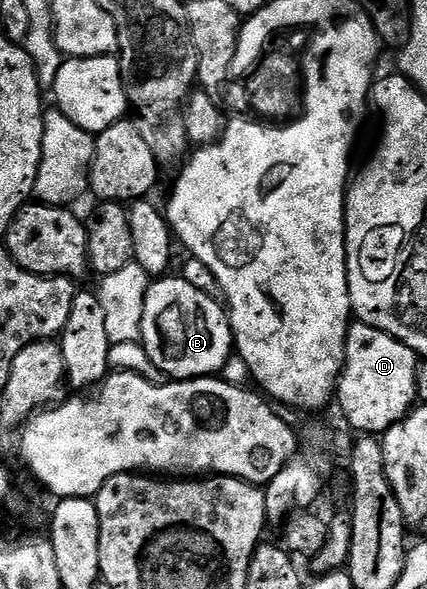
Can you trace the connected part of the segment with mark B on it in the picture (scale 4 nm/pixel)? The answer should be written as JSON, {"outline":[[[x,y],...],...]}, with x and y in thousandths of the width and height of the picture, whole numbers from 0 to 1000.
{"outline":[[[405,465],[351,480],[328,582],[337,584],[344,601],[354,601],[354,615],[363,615],[389,640],[407,647],[464,645],[468,638],[515,633],[536,616],[550,598],[546,552],[520,511],[511,509],[496,509],[443,475],[412,475]]]}

